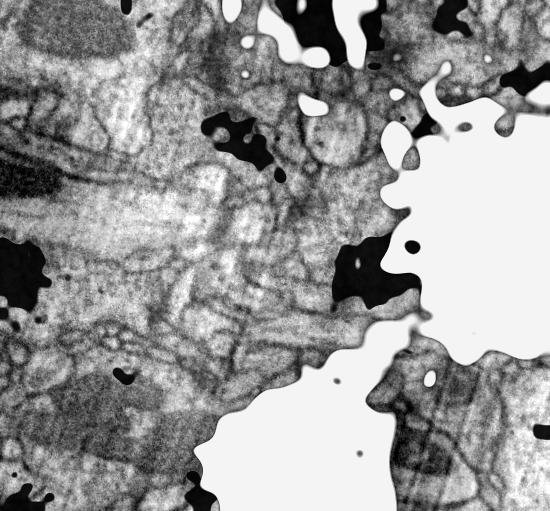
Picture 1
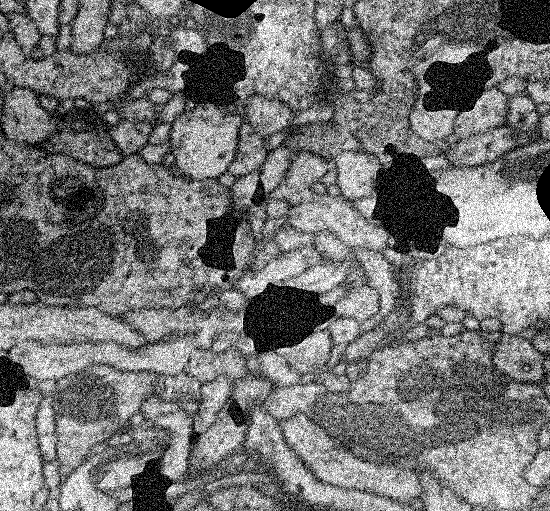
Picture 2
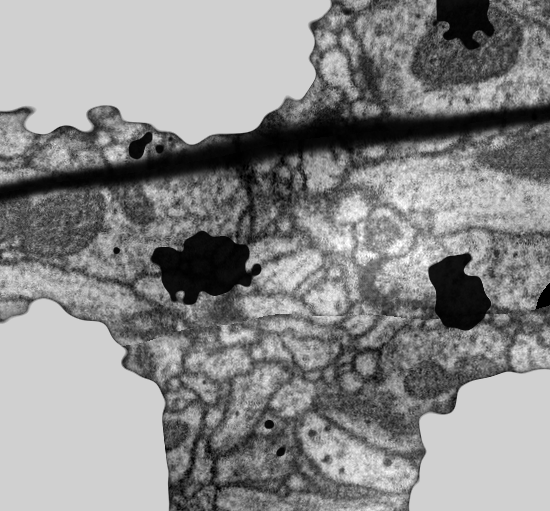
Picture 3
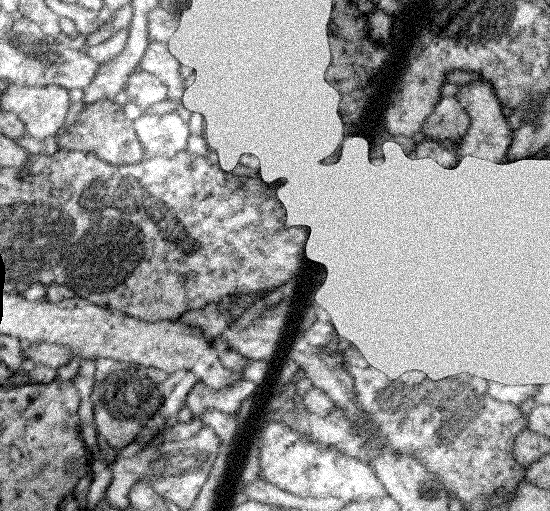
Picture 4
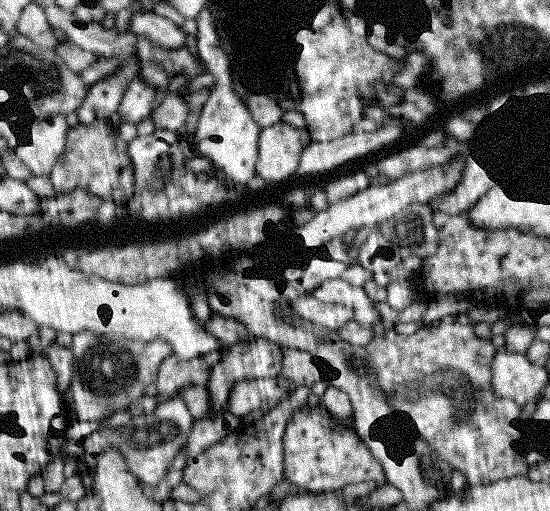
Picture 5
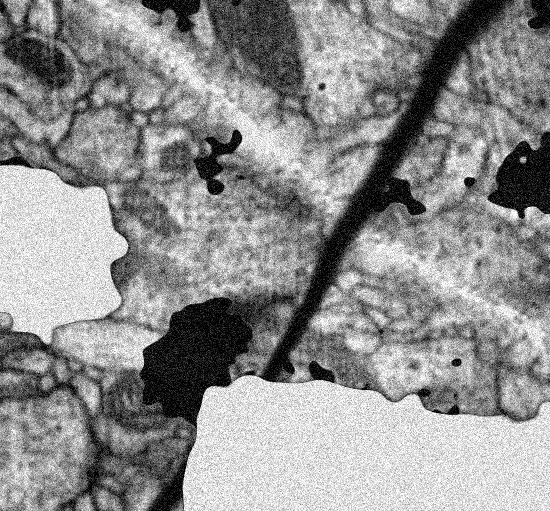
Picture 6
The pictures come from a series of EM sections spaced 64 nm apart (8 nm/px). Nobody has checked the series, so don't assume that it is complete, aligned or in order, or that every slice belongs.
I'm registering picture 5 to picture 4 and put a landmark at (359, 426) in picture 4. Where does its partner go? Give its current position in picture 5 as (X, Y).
(368, 416)

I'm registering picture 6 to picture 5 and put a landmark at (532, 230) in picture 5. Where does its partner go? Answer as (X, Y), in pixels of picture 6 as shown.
(515, 230)

